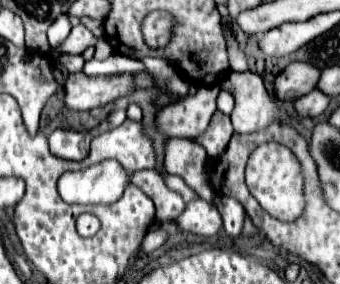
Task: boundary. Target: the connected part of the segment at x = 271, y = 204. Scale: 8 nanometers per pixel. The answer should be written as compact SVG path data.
M277 142L261 144L249 156L249 162L247 162L247 168L245 168L245 180L247 180L249 192L261 202L263 210L269 212L269 214L275 214L277 220L291 222L303 212L303 208L305 208L303 176L301 176L297 158L289 152L289 148L285 148Z

